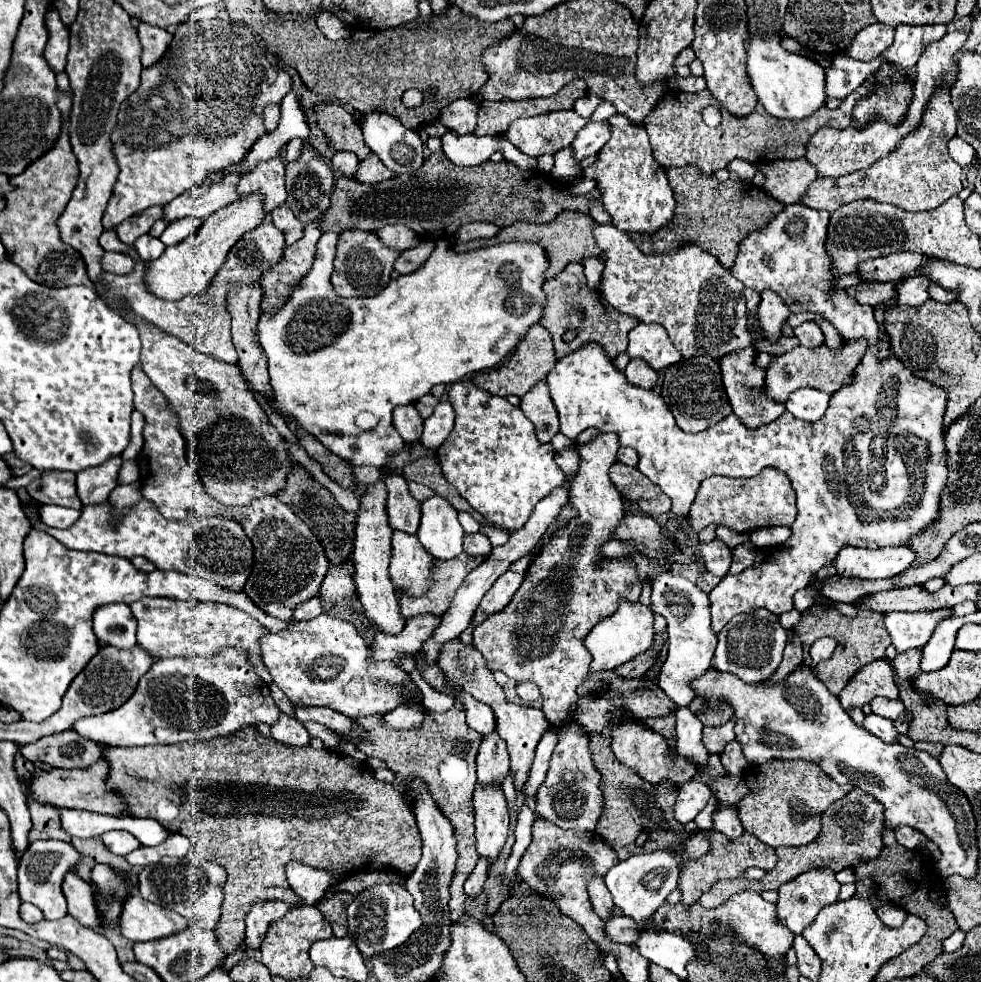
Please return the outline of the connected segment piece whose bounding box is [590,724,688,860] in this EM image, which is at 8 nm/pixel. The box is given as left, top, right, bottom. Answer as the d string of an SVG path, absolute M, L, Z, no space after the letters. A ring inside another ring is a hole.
M614 724L606 726L604 732L590 734L590 754L592 754L592 760L598 768L598 772L602 772L602 794L604 794L604 810L598 820L596 832L606 842L610 840L610 844L618 852L618 860L626 860L628 856L640 854L640 852L652 852L652 850L660 850L660 848L678 848L688 838L688 834L684 832L684 826L674 820L674 802L678 796L678 786L672 780L662 780L662 784L650 784L650 782L642 780L642 776L638 776L638 772L634 772L632 768L626 768L622 762L618 762L618 758L612 752L612 746L610 746L610 728L614 728ZM642 832L648 834L648 840L644 842L644 846L636 846L636 838Z

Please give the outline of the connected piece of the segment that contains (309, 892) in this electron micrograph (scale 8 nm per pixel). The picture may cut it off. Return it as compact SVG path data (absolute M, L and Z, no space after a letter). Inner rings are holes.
M294 860L286 864L286 876L306 905L313 905L322 899L326 888L330 888L336 882L336 878L330 872L310 868Z

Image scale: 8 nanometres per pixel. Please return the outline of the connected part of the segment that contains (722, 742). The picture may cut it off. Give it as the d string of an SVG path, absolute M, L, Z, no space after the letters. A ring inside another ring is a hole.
M728 720L720 728L704 728L704 746L710 754L722 754L728 742L736 740L734 736L734 720Z

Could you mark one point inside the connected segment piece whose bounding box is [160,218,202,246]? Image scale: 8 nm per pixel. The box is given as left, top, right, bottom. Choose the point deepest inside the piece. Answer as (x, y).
(181, 229)

